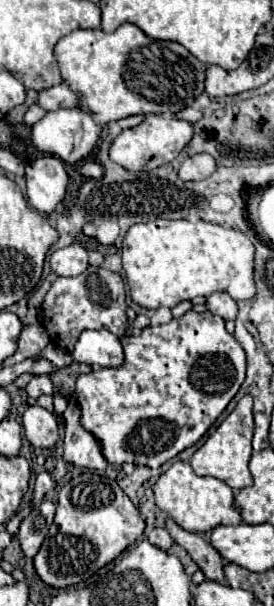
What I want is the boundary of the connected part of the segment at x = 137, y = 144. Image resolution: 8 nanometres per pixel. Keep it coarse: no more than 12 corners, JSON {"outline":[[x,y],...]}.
{"outline":[[149,114],[111,144],[127,170],[169,164],[193,140],[193,122]]}

